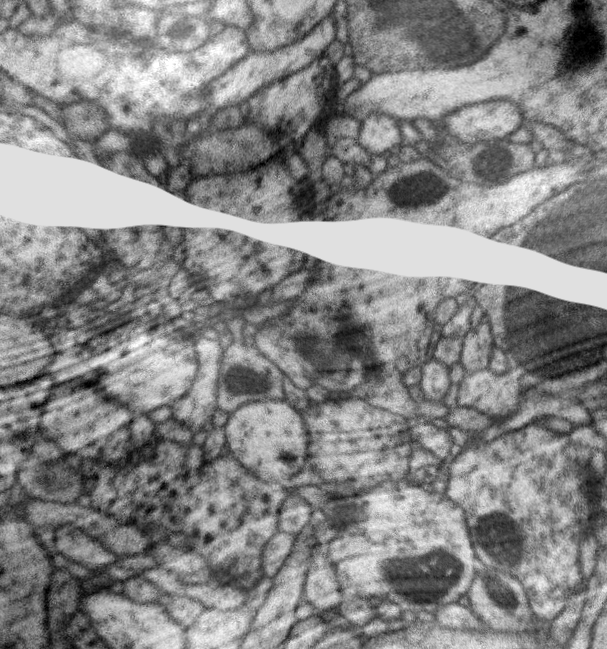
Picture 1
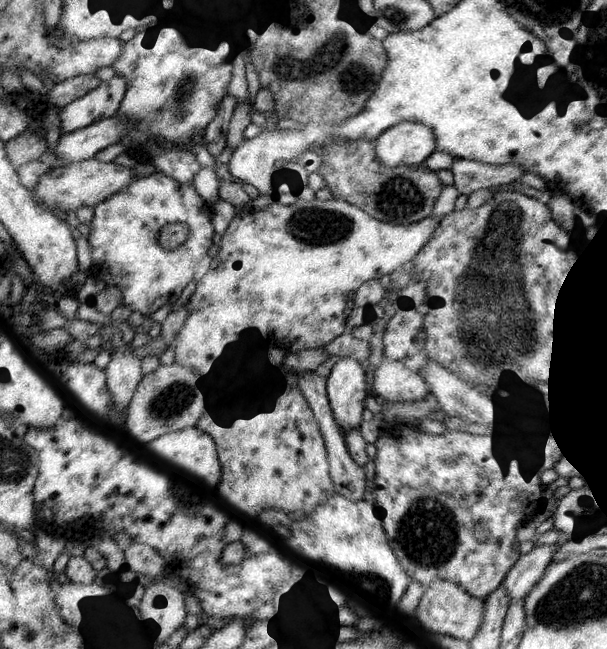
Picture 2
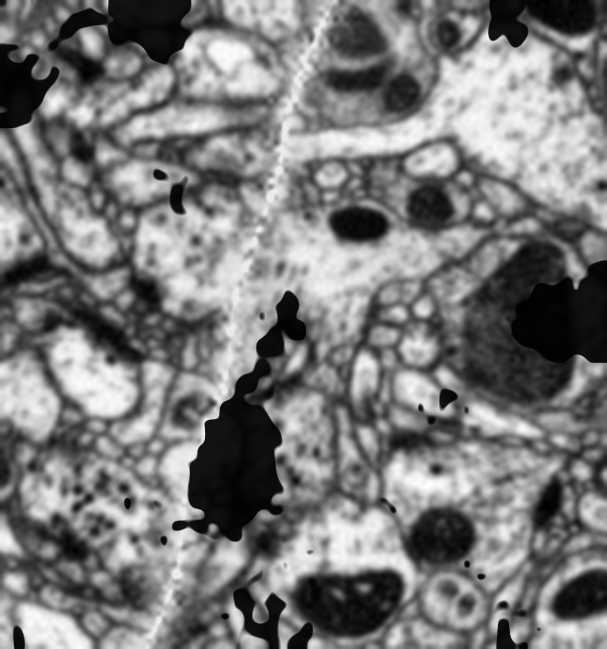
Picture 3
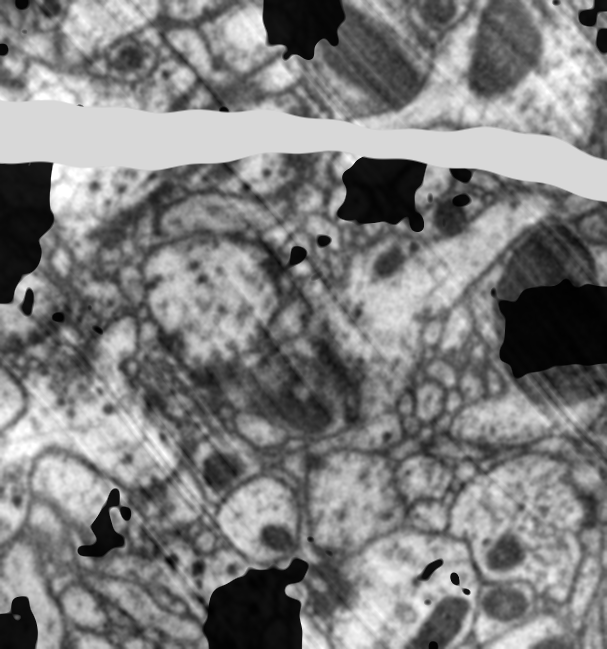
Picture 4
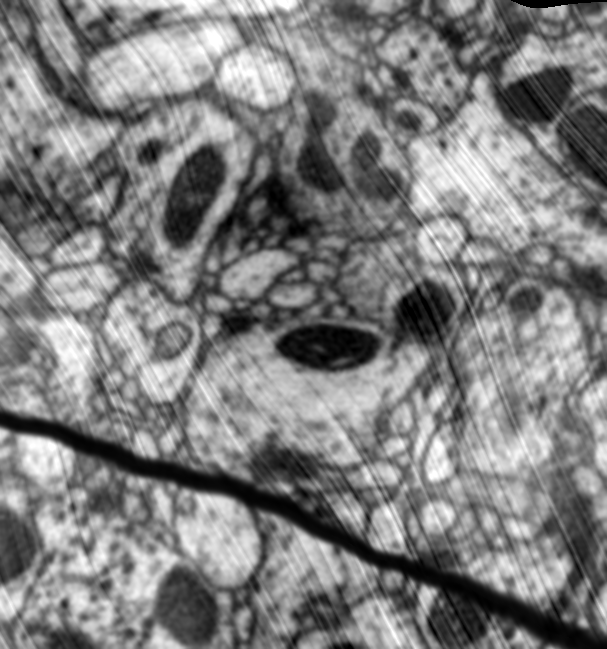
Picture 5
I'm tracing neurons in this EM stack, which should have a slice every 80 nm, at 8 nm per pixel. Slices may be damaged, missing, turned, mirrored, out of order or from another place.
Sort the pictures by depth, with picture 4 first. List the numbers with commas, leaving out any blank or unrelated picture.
4, 1, 3, 2, 5

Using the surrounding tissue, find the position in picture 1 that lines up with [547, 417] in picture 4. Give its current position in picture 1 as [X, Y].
[540, 392]

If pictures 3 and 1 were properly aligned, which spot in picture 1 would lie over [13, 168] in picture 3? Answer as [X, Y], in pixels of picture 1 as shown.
[57, 131]

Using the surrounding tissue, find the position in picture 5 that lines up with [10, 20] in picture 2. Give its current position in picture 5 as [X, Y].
[8, 89]

